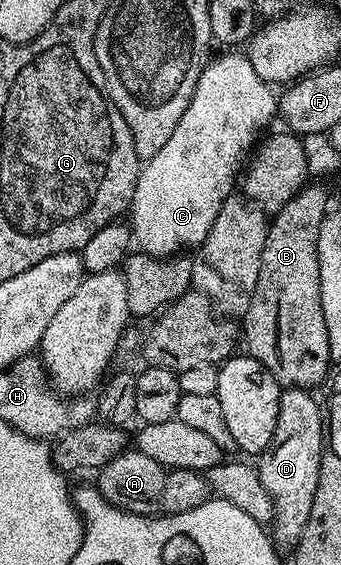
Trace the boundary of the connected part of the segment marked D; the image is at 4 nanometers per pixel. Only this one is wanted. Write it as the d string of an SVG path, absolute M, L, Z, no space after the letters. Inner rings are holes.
M306 388L283 389L274 439L256 462L260 480L276 507L273 537L289 548L294 548L302 539L302 527L308 524L324 453L324 410L310 394L313 393Z

